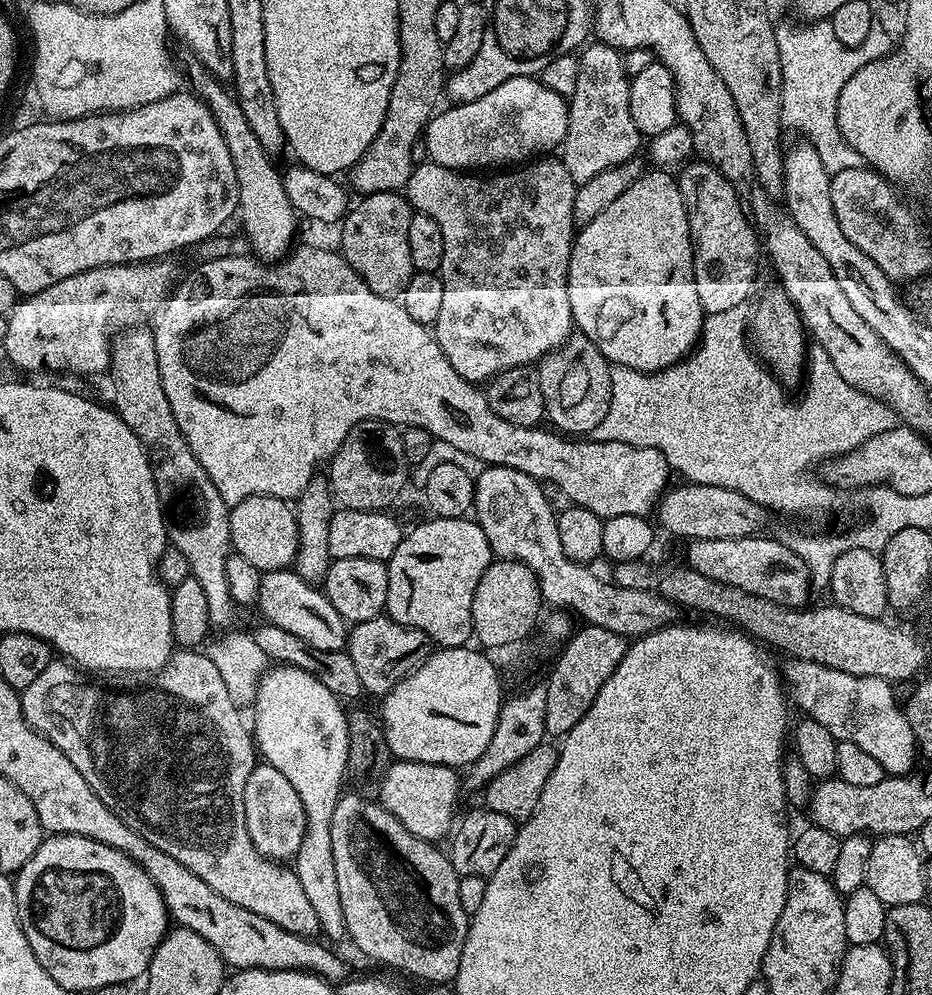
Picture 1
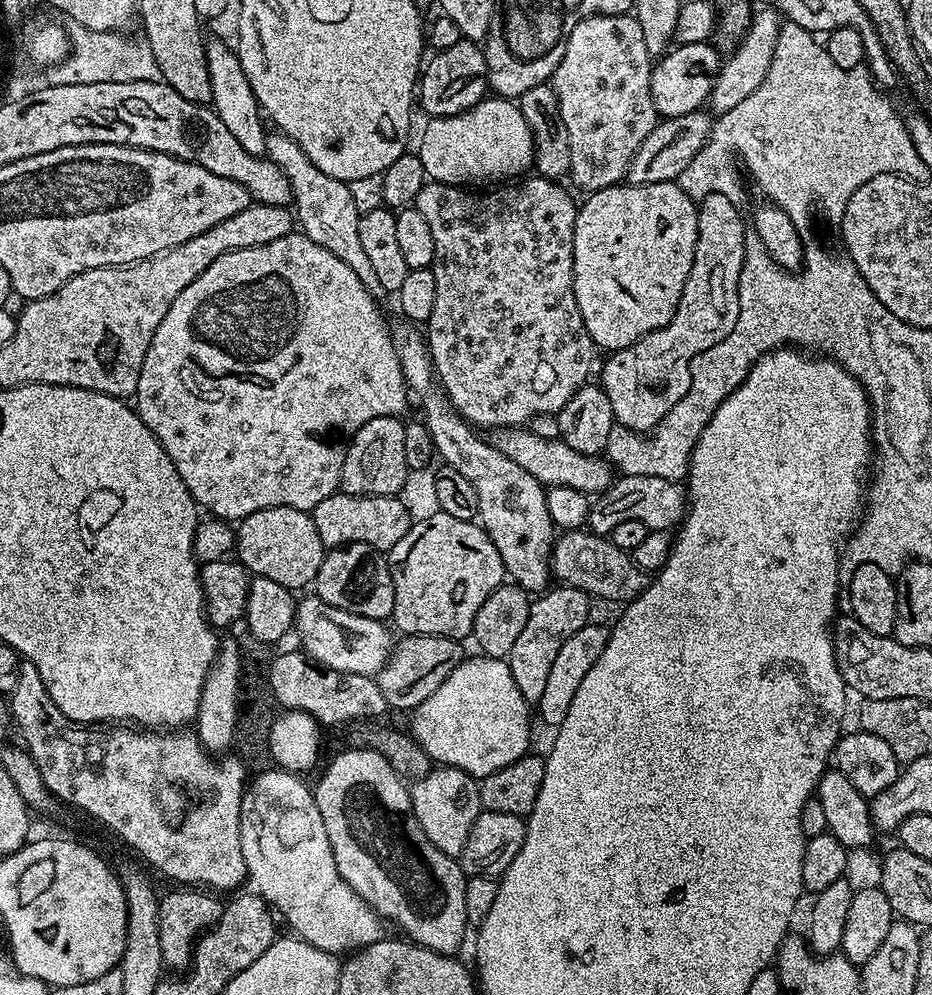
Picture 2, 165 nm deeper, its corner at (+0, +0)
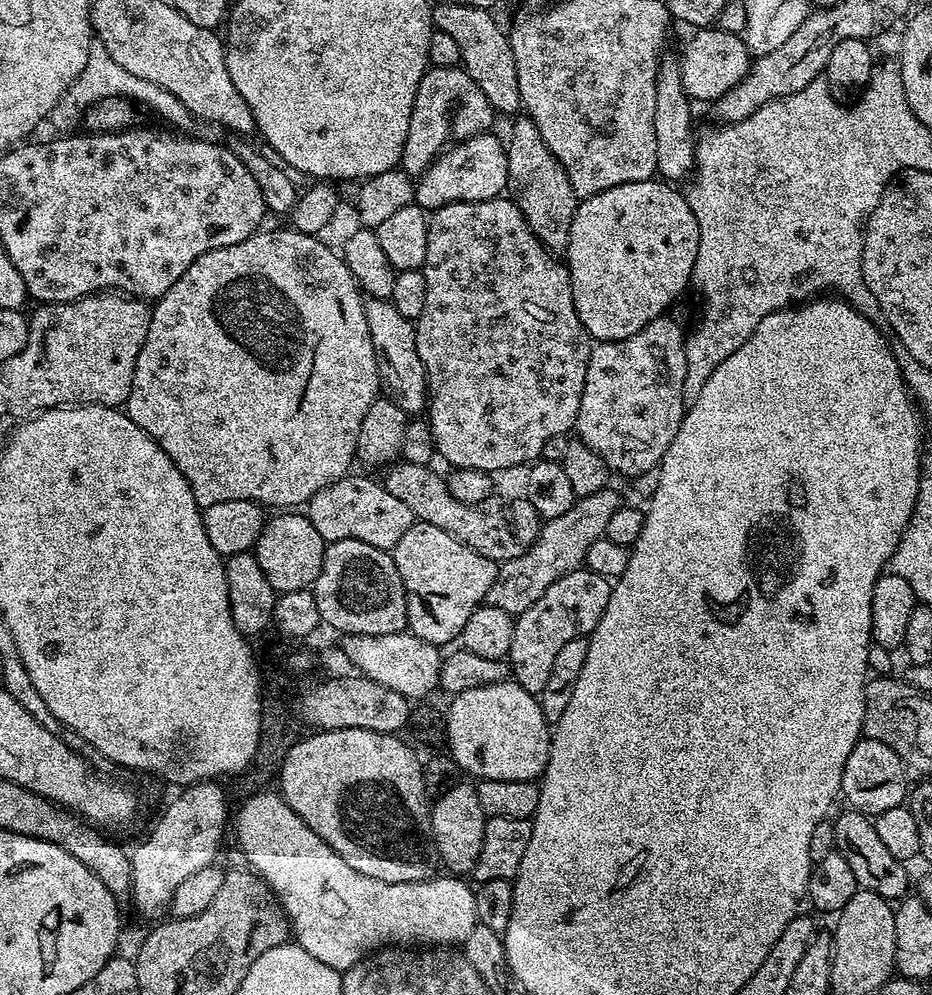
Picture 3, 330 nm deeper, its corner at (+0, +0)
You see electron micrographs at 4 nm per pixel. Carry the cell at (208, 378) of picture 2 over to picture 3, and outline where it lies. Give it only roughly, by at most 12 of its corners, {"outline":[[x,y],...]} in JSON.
{"outline":[[291,226],[155,301],[128,417],[202,510],[296,510],[382,392]]}

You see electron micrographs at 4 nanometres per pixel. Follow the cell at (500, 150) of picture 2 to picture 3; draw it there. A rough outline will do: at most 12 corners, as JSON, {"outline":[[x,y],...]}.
{"outline":[[493,134],[440,153],[415,185],[425,210],[505,195],[508,149]]}

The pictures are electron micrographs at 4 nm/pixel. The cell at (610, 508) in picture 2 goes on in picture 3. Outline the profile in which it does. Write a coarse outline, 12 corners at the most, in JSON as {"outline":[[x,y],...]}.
{"outline":[[609,486],[543,521],[497,567],[487,603],[515,618],[584,564],[622,500]]}

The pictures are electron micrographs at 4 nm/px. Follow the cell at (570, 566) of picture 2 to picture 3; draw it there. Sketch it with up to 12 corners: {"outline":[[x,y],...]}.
{"outline":[[396,462],[382,483],[419,523],[497,562],[538,538],[523,495],[458,502],[447,479]]}

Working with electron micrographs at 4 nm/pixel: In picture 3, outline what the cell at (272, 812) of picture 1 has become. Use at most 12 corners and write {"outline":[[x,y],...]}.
{"outline":[[276,790],[235,813],[295,943],[344,973],[460,946],[476,893],[358,874]]}

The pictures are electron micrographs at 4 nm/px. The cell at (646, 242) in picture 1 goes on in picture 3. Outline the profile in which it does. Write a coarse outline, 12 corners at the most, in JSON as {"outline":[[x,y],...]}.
{"outline":[[660,178],[583,197],[578,318],[625,340],[689,287],[687,195]]}

